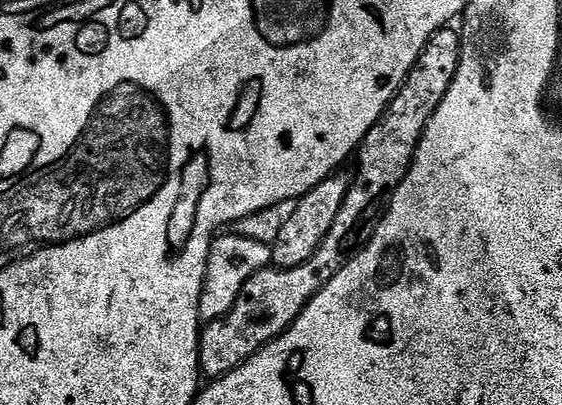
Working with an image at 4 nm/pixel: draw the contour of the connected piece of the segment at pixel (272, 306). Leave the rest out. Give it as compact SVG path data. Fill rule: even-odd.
M322 249L316 251L303 265L295 265L291 269L270 265L264 271L252 275L247 281L247 285L243 285L235 305L231 305L229 312L223 317L204 324L201 332L201 349L199 352L200 370L204 374L206 371L209 374L208 378L214 380L246 363L257 351L262 351L269 342L279 338L297 320L299 313L303 313L305 306L319 294L321 287L327 285L327 281L331 281L331 277L335 277L335 273L339 273L339 269L344 267L350 258L350 252Z

